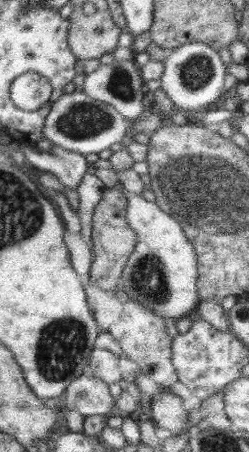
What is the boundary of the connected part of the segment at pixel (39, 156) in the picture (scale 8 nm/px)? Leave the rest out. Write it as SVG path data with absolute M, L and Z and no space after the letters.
M53 145L48 151L39 151L33 146L33 150L25 148L23 152L25 152L25 160L27 159L31 166L55 174L64 186L62 191L66 187L76 189L83 175L91 170L85 155L62 149L57 145Z

